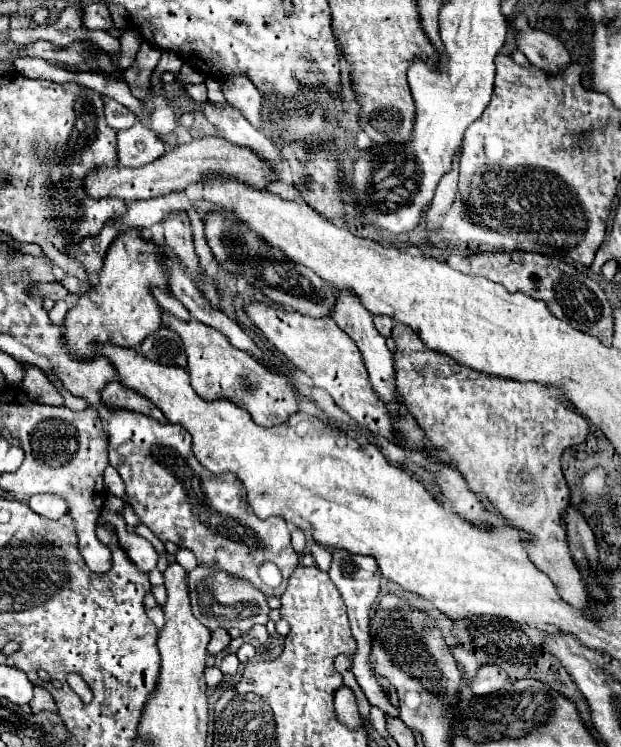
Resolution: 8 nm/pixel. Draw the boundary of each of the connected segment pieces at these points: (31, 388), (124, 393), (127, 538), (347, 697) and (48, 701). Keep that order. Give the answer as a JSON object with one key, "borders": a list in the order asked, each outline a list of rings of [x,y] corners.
{"borders":[[[[22,363],[22,369],[24,369],[24,379],[20,383],[20,389],[28,395],[28,399],[46,405],[62,405],[62,395],[38,367],[28,367],[28,363]]],[[[118,381],[108,383],[100,391],[100,397],[102,397],[102,403],[110,409],[126,409],[126,411],[134,411],[134,413],[144,413],[148,417],[154,417],[160,423],[166,423],[164,413],[154,403],[150,403],[148,399],[144,399],[144,395],[140,395],[136,391],[124,389]]],[[[126,529],[122,531],[116,531],[118,537],[120,537],[120,545],[124,545],[124,549],[128,551],[130,559],[144,571],[152,571],[156,567],[156,561],[158,561],[158,553],[156,549],[142,537],[136,537],[136,535],[130,535]]],[[[342,685],[336,691],[336,695],[334,695],[334,709],[336,709],[336,717],[340,719],[340,723],[344,723],[344,727],[348,727],[352,731],[362,727],[362,719],[360,719],[356,697],[354,697],[352,689],[348,689],[346,685]]],[[[36,687],[34,689],[34,697],[30,701],[30,709],[32,709],[32,713],[40,713],[40,711],[52,711],[52,713],[56,713],[56,703],[54,703],[52,695],[46,689]]]]}

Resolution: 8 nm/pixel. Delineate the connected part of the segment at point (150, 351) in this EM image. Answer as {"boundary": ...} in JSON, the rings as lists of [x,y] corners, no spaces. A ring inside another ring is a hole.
{"boundary":[[[162,327],[156,333],[148,335],[142,341],[140,351],[146,357],[150,357],[152,361],[158,361],[158,363],[164,363],[164,365],[186,367],[184,343],[180,343],[180,337],[176,337],[174,331],[170,331],[168,327]]]}

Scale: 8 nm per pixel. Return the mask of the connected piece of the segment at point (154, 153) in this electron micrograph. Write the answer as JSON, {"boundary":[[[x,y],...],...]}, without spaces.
{"boundary":[[[140,121],[118,133],[118,163],[126,167],[146,165],[164,155],[166,145]]]}

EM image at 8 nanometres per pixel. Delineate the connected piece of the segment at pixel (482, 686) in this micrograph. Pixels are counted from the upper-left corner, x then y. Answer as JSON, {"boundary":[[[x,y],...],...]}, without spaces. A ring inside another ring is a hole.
{"boundary":[[[484,665],[484,667],[480,667],[478,675],[470,683],[470,689],[474,695],[490,695],[490,693],[504,689],[508,683],[510,683],[510,679],[504,669],[496,667],[496,665]]]}

